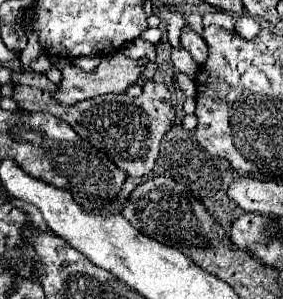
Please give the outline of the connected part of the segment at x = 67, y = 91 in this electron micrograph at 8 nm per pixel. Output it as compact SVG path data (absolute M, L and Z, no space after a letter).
M121 51L109 55L109 57L101 57L101 65L97 71L93 73L85 73L81 69L77 69L75 65L67 58L51 57L52 66L56 66L62 71L62 81L59 83L59 91L53 93L53 97L63 103L63 105L75 105L83 99L91 99L95 95L105 95L105 93L125 93L125 89L133 83L139 81L139 75L145 71L149 59L131 59L127 55L123 55Z

